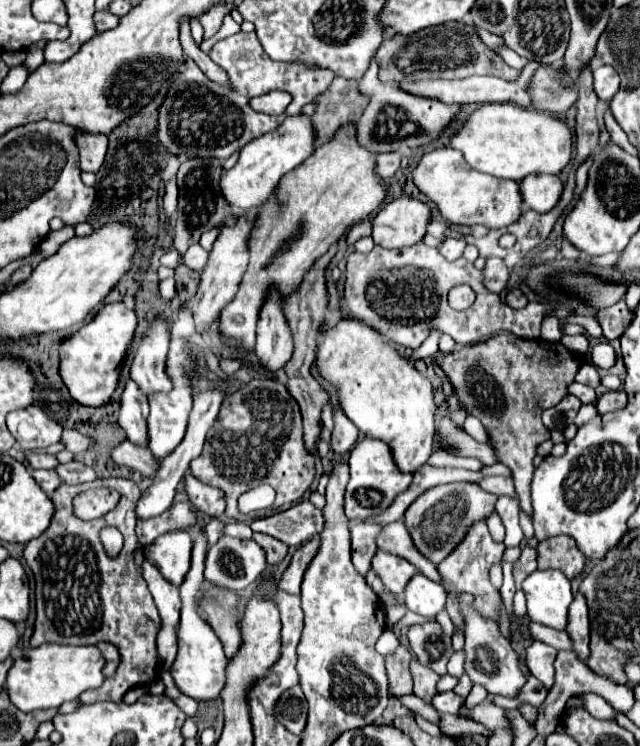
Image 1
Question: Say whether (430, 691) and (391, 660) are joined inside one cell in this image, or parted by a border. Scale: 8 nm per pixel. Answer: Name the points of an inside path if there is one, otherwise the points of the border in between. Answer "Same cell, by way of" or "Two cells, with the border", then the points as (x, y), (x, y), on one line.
Two cells, with the border (413, 693), (414, 680), (412, 679), (412, 674), (410, 673), (410, 661), (414, 657)

